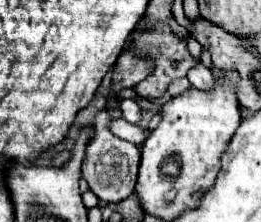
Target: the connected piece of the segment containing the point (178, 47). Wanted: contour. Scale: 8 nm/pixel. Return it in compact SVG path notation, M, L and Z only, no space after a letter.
M143 29L145 35L133 35L133 47L137 53L155 59L153 73L135 85L135 93L145 99L159 99L167 85L175 77L187 75L187 69L195 65L195 57L189 55L185 41L171 37L167 29Z

